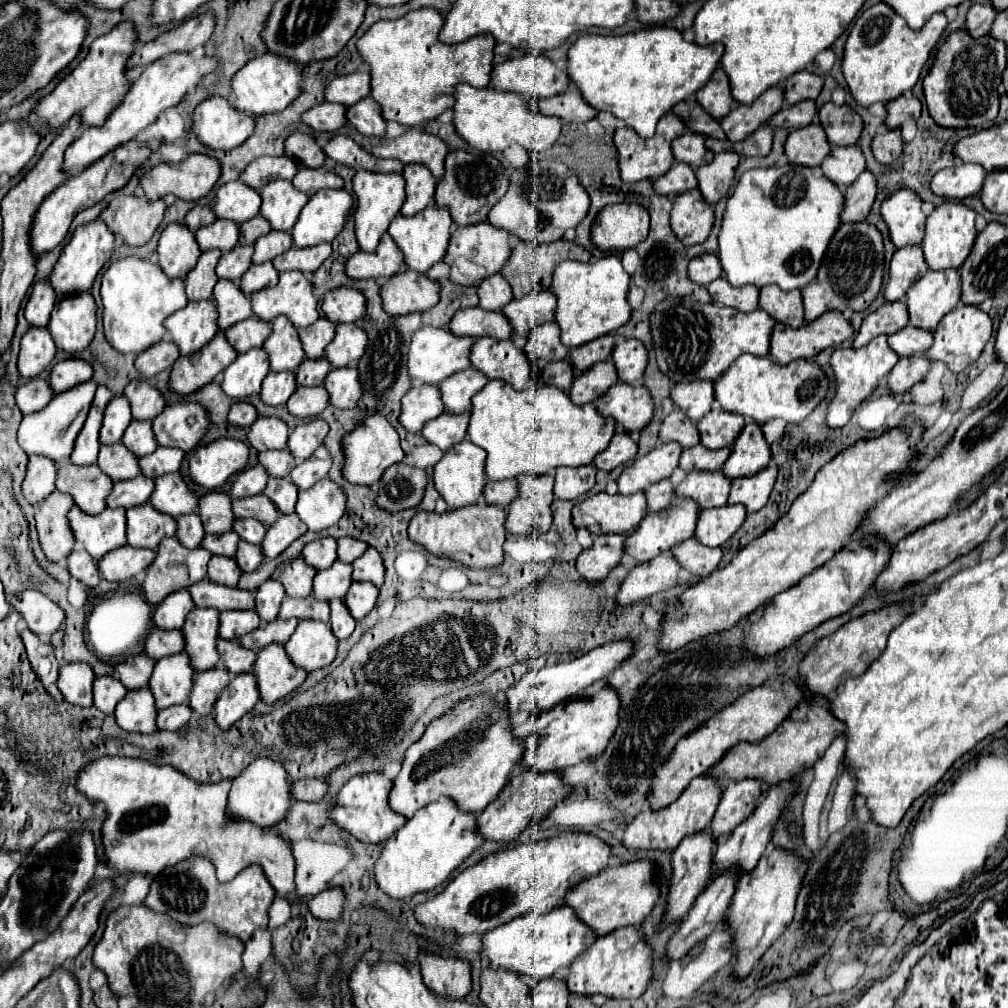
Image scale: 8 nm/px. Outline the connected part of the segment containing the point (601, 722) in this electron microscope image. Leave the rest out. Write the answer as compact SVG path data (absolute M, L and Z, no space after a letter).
M604 687L592 699L574 699L570 703L560 703L550 711L535 715L532 723L532 739L524 737L524 755L518 763L522 769L534 769L536 773L564 771L584 759L594 759L606 749L608 739L618 727L618 695Z

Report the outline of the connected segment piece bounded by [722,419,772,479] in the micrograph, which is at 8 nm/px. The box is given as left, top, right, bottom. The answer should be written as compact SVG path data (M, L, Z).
M748 419L732 445L730 457L726 459L722 473L728 479L756 475L770 463L770 455L772 453L770 453L768 443L764 441L760 425Z

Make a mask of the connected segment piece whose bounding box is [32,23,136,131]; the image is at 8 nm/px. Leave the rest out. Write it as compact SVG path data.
M120 23L110 31L108 35L98 37L88 47L88 55L78 63L78 67L66 75L52 93L42 97L32 113L38 115L38 121L50 127L52 131L58 131L70 117L78 115L82 125L88 127L100 127L104 125L104 119L124 99L124 91L128 91L128 79L126 79L126 61L136 45L136 35L130 23Z

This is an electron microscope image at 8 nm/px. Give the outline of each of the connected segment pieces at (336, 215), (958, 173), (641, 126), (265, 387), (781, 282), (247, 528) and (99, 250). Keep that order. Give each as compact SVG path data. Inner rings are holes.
M324 189L314 193L290 231L294 247L302 249L330 243L342 231L352 205L354 199L344 189Z
M958 161L950 169L944 169L932 177L930 191L936 197L962 201L980 191L984 177L986 177L986 171L980 165Z
M644 27L636 33L628 35L582 35L568 49L568 77L578 87L582 99L596 111L608 111L616 119L622 119L626 127L634 129L640 137L652 137L656 131L658 119L668 113L676 103L688 99L706 85L712 71L716 69L720 57L724 53L722 43L700 47L696 43L688 43L682 39L682 33L670 27Z
M284 371L284 373L268 373L264 377L264 383L262 383L260 399L266 405L276 407L276 405L284 405L294 391L296 391L294 373L290 373L290 371Z
M786 163L780 169L750 169L746 171L728 197L724 219L718 233L718 259L726 281L732 287L742 285L778 285L782 291L802 289L808 285L820 267L820 261L828 249L828 243L836 229L840 227L840 211L844 207L844 195L828 181L820 169L796 167Z
M236 519L232 529L238 533L238 537L242 541L248 541L254 545L260 545L260 541L266 535L266 527L262 523L258 523L256 519Z
M92 221L88 225L82 225L74 231L70 243L62 249L58 263L54 265L54 271L50 273L50 285L56 291L58 297L72 295L72 293L84 293L90 291L94 277L102 269L102 265L110 259L114 249L114 235L108 231L108 227L102 221Z

